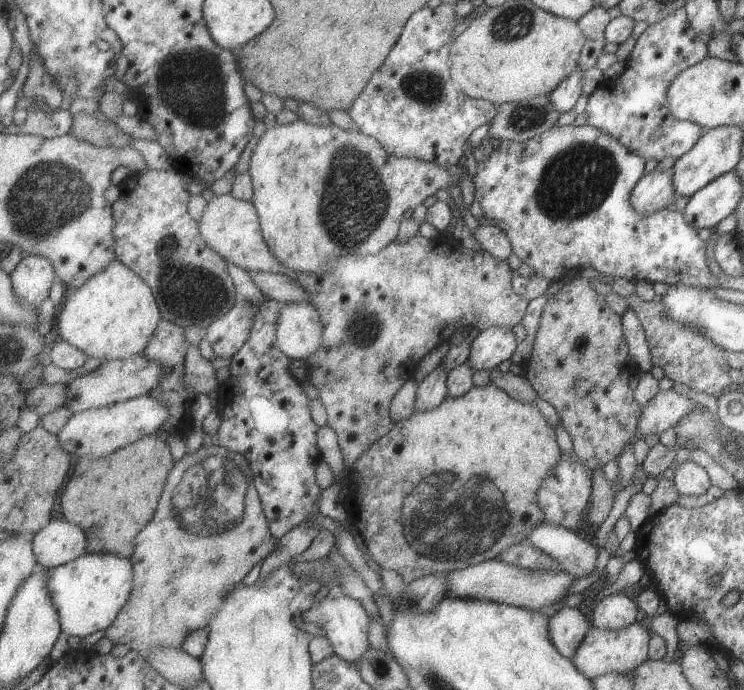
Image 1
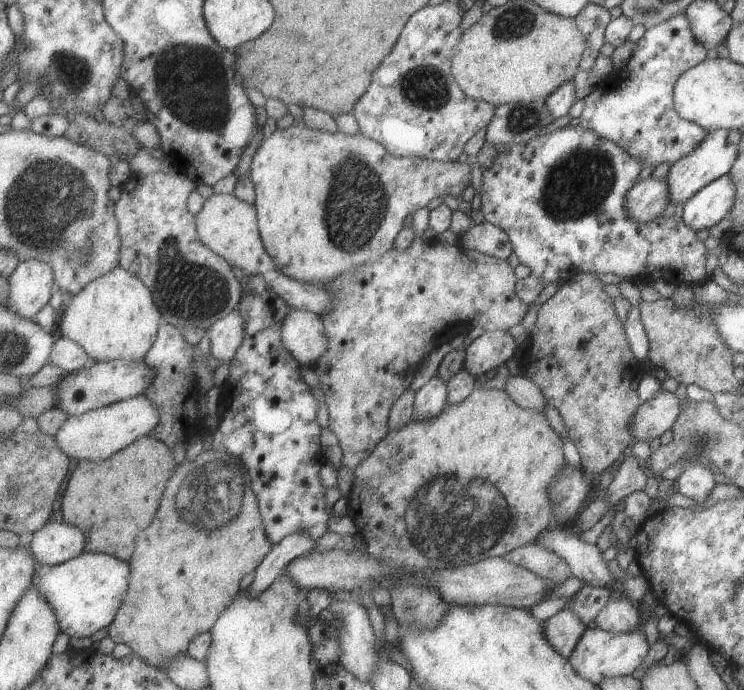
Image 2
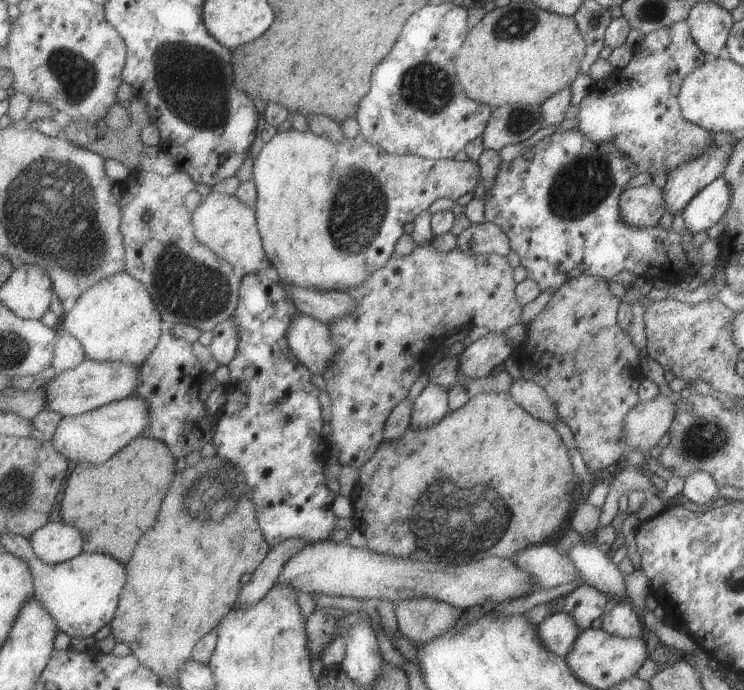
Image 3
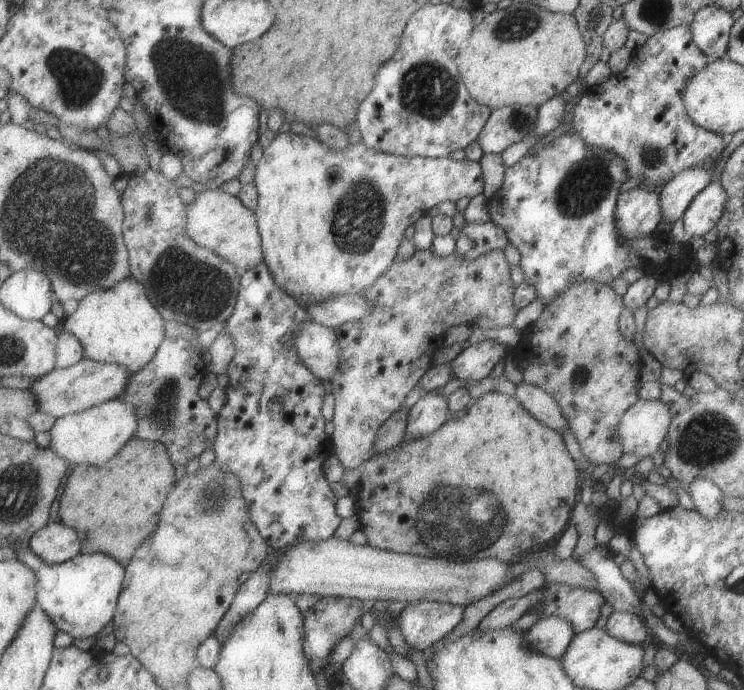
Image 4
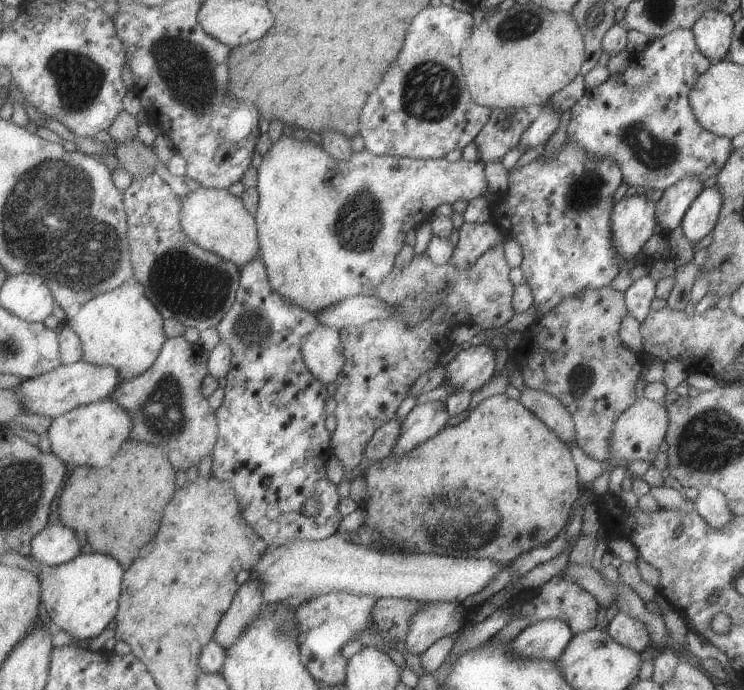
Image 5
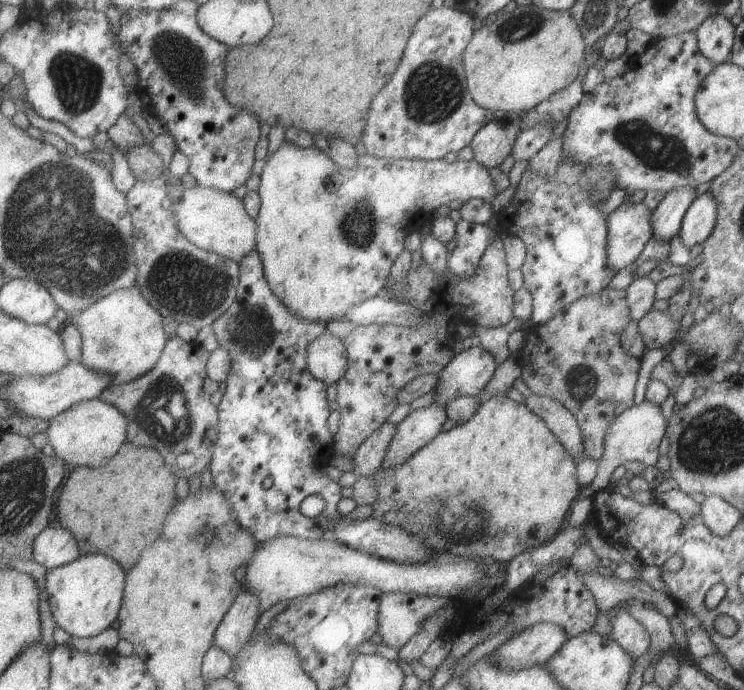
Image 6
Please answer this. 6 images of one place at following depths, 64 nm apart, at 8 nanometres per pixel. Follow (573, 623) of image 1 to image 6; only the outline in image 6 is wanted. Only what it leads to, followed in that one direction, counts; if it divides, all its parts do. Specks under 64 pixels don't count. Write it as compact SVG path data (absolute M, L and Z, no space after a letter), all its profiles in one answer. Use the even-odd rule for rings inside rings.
M536 623L530 628L514 634L503 647L500 647L489 658L504 669L530 668L535 663L545 665L567 640L567 634L561 627L552 623Z

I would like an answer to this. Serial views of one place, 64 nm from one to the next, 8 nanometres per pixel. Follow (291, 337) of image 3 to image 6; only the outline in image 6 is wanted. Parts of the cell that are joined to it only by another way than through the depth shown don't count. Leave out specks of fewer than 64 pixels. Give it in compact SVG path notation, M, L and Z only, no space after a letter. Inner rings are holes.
M328 330L308 345L307 359L310 372L328 386L341 381L350 364L344 340Z

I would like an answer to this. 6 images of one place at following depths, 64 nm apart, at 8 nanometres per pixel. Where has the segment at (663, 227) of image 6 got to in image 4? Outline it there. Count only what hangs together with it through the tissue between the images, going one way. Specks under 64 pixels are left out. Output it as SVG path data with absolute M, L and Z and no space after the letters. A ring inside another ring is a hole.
M694 165L681 170L663 184L659 196L662 218L671 224L682 219L687 206L695 196L710 184L713 166L707 169Z

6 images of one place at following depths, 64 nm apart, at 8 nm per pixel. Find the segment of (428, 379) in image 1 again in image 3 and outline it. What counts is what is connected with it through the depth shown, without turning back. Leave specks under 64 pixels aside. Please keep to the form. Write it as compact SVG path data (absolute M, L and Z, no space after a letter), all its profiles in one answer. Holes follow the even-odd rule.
M429 383L414 401L412 426L431 429L451 412L450 390L442 385Z

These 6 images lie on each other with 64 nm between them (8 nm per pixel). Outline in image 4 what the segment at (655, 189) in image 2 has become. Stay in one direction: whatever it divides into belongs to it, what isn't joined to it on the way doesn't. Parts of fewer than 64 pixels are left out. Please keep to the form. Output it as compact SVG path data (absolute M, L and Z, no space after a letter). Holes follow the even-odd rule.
M641 185L619 194L614 218L615 227L626 241L653 234L662 219L657 192Z

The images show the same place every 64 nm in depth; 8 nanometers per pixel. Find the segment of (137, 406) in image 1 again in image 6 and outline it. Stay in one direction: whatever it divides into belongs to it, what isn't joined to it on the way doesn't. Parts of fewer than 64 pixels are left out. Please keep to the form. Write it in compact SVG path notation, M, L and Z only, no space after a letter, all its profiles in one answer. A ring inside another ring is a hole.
M100 399L81 402L59 414L48 431L56 456L71 466L107 466L128 441L130 422L117 406Z

